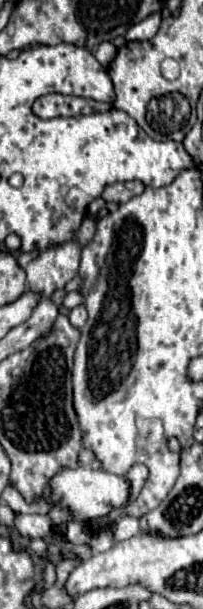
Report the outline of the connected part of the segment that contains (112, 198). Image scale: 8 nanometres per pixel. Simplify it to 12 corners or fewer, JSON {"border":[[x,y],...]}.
{"border":[[143,182],[109,184],[101,198],[105,202],[127,202],[143,192]]}

